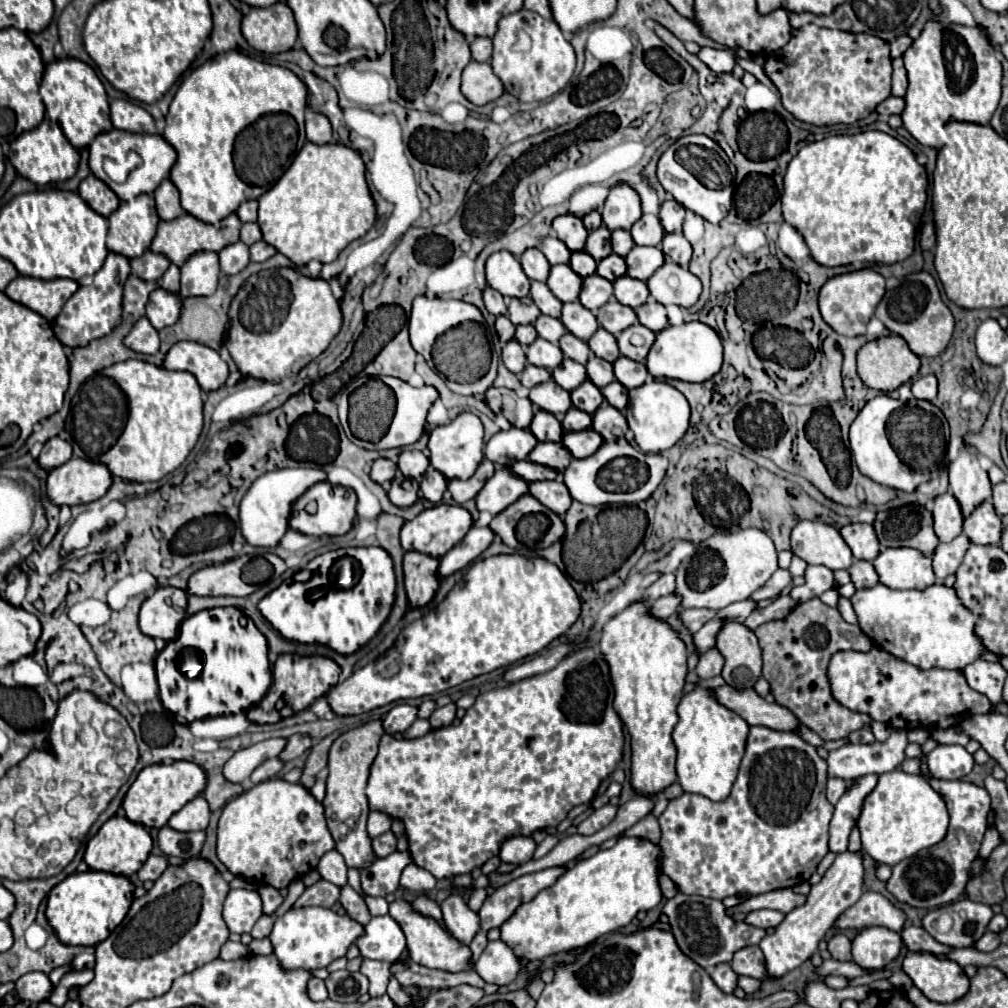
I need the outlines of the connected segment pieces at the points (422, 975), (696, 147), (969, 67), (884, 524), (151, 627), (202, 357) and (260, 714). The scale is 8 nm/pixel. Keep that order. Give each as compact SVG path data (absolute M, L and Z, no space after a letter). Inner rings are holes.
M409 962L409 968L403 968L401 964L395 964L391 968L393 976L397 982L407 990L411 986L420 986L427 989L428 992L439 990L441 988L452 988L461 984L469 984L478 988L483 988L484 980L475 974L475 972L465 972L465 974L449 974L449 972L439 972L439 970L429 970L421 968L415 962Z
M691 134L691 136L683 136L683 138L689 140L687 146L681 146L677 150L677 144L673 144L661 154L661 158L657 162L657 178L659 178L661 186L665 188L665 192L671 194L679 204L683 204L687 210L699 214L701 218L709 220L711 224L717 224L727 216L727 212L733 204L731 174L735 175L736 168L715 140L711 140L703 134Z
M927 20L923 32L903 54L909 74L903 126L923 146L941 148L943 124L963 120L989 124L1001 98L1001 62L985 28L963 26L945 20Z
M905 504L901 508L877 512L873 528L881 546L885 548L909 546L909 548L921 550L925 556L931 556L939 544L939 538L933 530L933 514L919 504ZM897 530L901 534L891 538L891 534L895 534Z
M163 586L149 596L139 612L139 628L151 638L173 640L185 618L187 594L179 588Z
M177 342L165 356L163 366L167 370L187 370L195 374L199 386L205 392L217 390L229 376L227 362L217 350L199 342Z
M281 654L273 664L273 682L267 694L259 704L255 704L247 712L247 718L257 724L269 724L269 722L279 722L291 716L291 712L299 712L301 708L309 708L317 698L327 694L331 686L337 684L339 672L341 668L327 657Z

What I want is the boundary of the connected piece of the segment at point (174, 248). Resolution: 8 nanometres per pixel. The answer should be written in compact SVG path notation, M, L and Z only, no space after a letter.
M183 214L175 220L161 220L157 234L151 242L151 250L165 254L173 264L183 264L187 256L197 250L221 250L229 242L239 238L237 226L225 226L223 238L213 224L207 224L191 214Z

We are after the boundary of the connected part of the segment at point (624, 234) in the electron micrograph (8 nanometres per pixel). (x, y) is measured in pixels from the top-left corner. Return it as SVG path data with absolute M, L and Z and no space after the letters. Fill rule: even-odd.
M613 230L611 232L611 246L613 246L613 252L619 254L619 256L627 256L629 250L633 248L633 240L631 240L631 234L627 230Z

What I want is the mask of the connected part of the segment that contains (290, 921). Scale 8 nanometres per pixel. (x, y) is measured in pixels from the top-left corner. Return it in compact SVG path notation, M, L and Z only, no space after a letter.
M303 906L289 908L279 916L271 928L269 940L273 944L273 954L277 956L283 970L317 970L327 968L333 960L347 954L349 946L363 936L363 926L349 916L341 916L331 908Z

